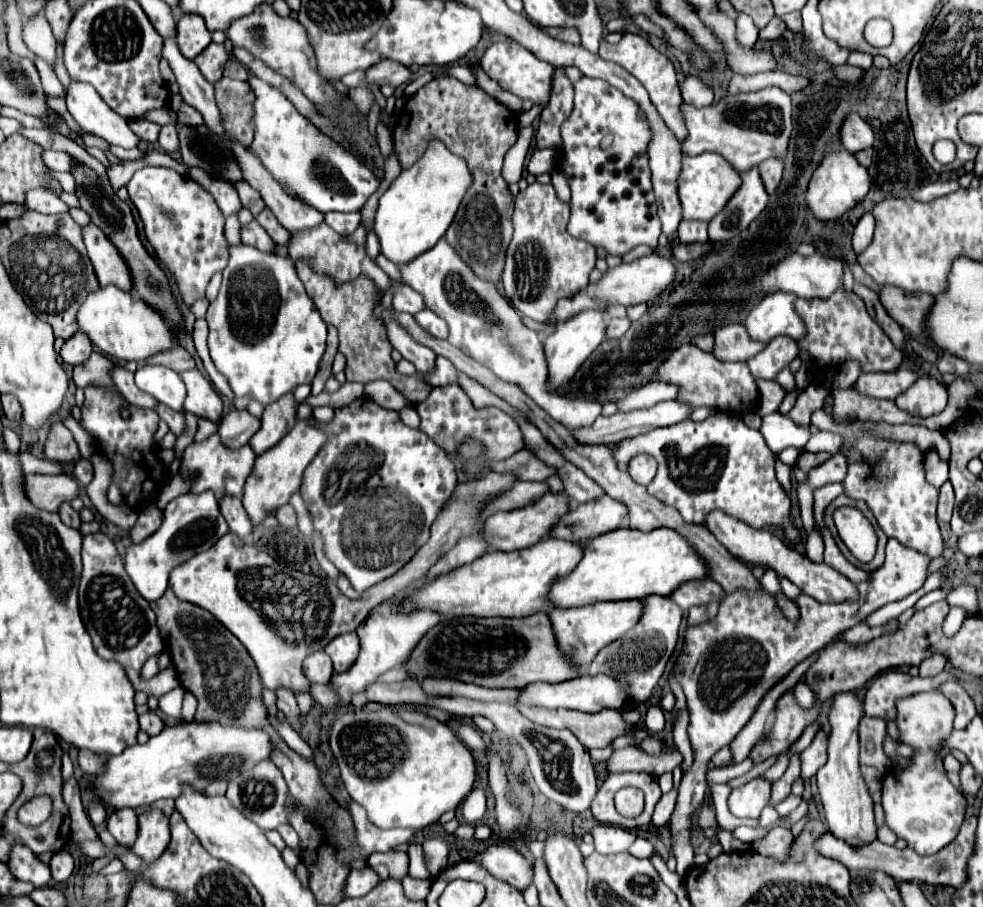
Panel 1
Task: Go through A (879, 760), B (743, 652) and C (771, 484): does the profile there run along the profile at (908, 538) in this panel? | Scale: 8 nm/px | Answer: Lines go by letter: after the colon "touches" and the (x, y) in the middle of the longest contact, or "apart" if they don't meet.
A: apart
B: touches (910, 548)
C: apart

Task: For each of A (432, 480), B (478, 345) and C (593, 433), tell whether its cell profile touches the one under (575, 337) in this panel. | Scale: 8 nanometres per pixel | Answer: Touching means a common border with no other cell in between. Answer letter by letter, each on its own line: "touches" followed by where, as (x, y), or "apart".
A: apart
B: touches (547, 365)
C: apart

